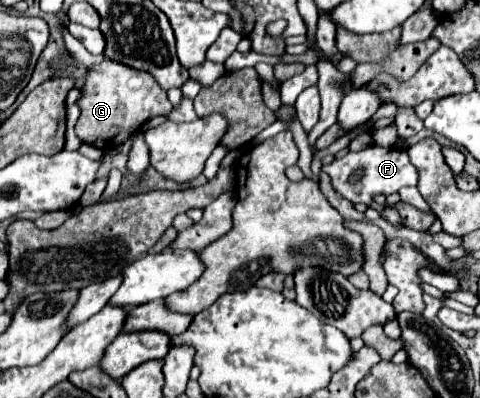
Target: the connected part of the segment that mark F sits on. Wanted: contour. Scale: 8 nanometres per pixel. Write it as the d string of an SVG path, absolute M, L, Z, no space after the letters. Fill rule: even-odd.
M371 145L371 147L367 147L359 153L349 151L345 157L335 159L331 165L323 165L323 171L331 177L333 187L343 197L347 197L351 203L365 203L365 205L371 205L373 197L379 195L379 193L381 195L391 195L391 193L397 193L403 187L413 187L417 183L417 169L411 165L407 151L401 151L397 147L385 149L385 147ZM359 167L365 169L363 179L359 183L349 183L349 175Z

